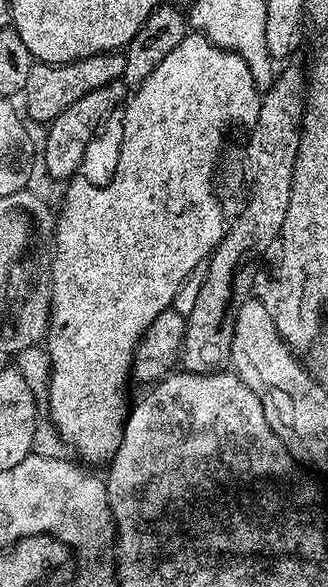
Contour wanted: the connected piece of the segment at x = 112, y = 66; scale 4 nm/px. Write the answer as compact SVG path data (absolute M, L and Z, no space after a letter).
M121 51L97 53L94 57L85 57L81 61L72 61L66 65L47 65L34 63L27 71L27 83L23 90L25 105L29 108L30 122L48 123L55 120L60 113L67 111L75 99L81 99L91 91L104 85L117 83L125 75L125 54Z

